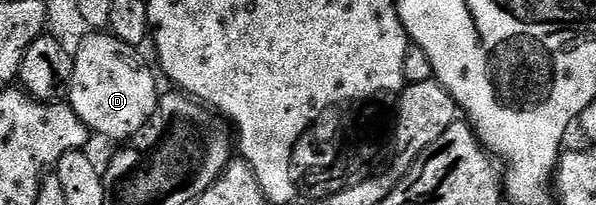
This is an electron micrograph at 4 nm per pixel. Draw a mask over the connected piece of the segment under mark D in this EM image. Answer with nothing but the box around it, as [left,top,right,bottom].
[66,30,158,142]

